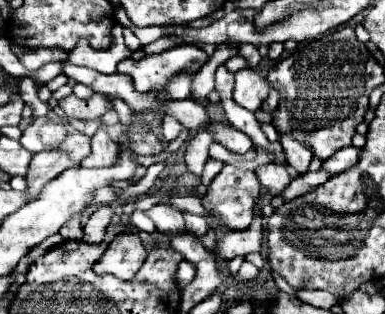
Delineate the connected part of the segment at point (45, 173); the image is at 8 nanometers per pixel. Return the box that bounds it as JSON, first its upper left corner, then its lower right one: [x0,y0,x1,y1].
[27,150,73,200]

